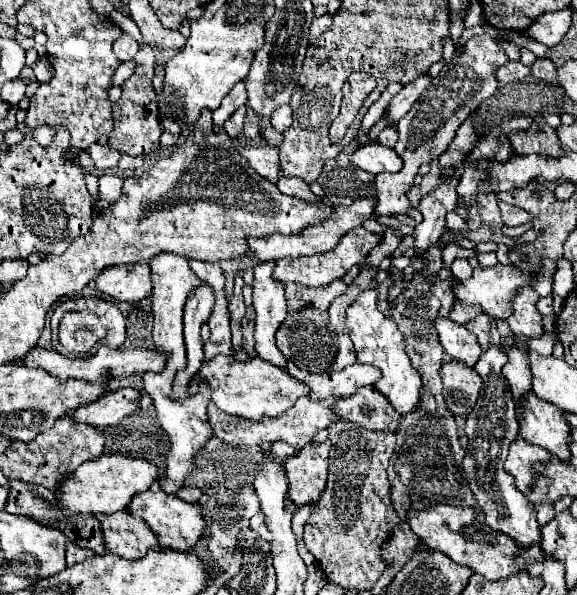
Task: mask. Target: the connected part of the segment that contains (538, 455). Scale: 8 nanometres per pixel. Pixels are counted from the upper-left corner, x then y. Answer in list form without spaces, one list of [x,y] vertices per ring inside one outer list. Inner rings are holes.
[[[518,436],[512,446],[510,446],[510,454],[504,462],[504,468],[508,470],[508,474],[514,476],[514,484],[522,494],[530,494],[532,486],[534,486],[534,470],[532,464],[534,462],[542,462],[548,460],[552,454],[540,446],[528,444],[522,436]]]

